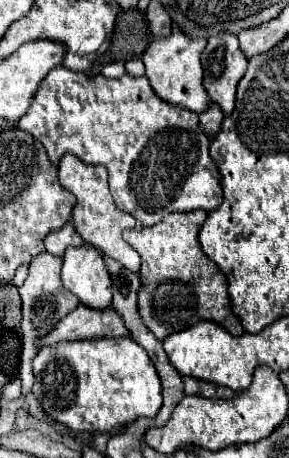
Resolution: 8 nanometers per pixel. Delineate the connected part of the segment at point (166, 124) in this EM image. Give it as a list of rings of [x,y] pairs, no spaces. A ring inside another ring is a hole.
[[[55,67],[43,79],[29,111],[21,117],[17,127],[43,143],[53,165],[57,165],[65,153],[75,155],[87,165],[103,165],[109,173],[115,205],[133,215],[141,225],[155,225],[169,213],[179,211],[205,209],[211,213],[221,205],[221,175],[209,155],[211,139],[201,131],[199,115],[185,107],[163,103],[147,77],[131,77],[127,73],[119,79],[107,79],[103,75],[87,77],[85,73],[69,71],[67,67]]]

